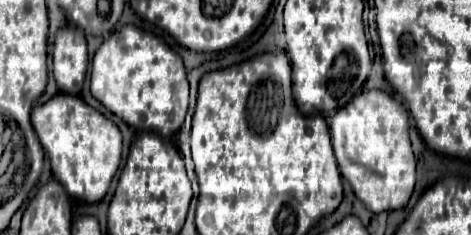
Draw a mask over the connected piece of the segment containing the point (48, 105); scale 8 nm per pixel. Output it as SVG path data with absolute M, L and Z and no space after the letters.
M64 92L32 108L32 126L50 158L54 178L64 184L66 192L84 202L100 202L120 166L122 134L118 126L80 96Z

